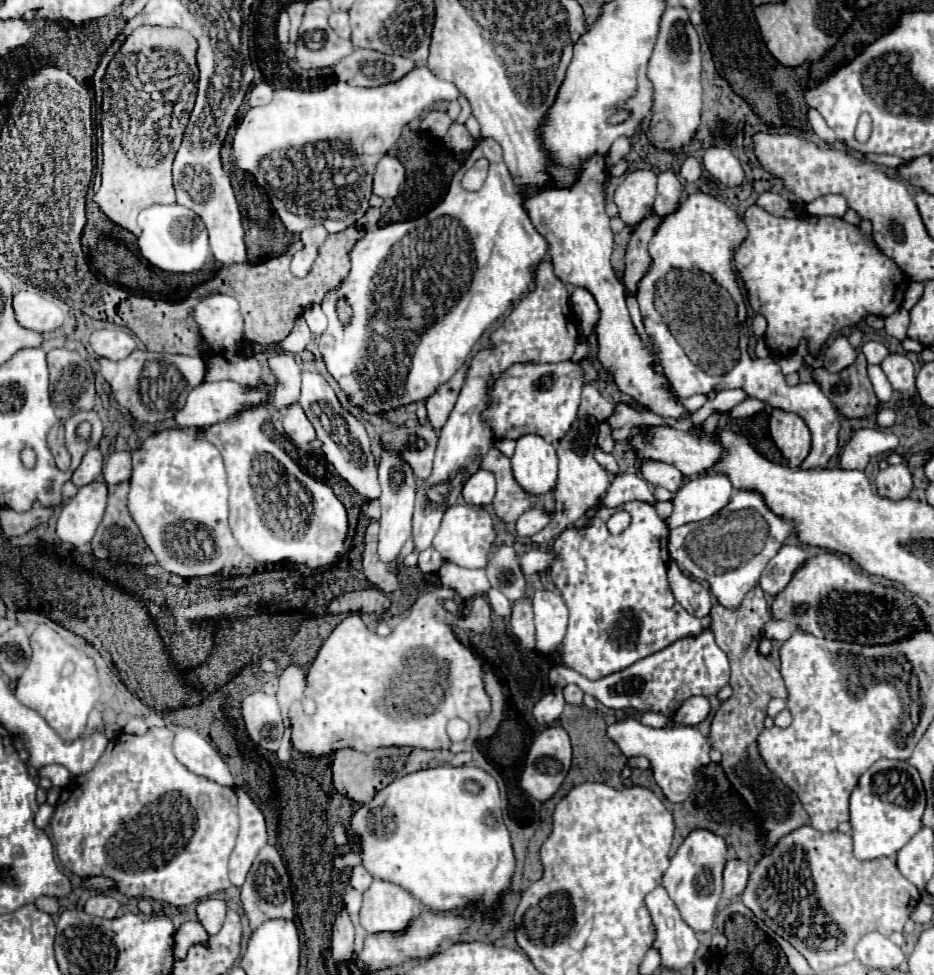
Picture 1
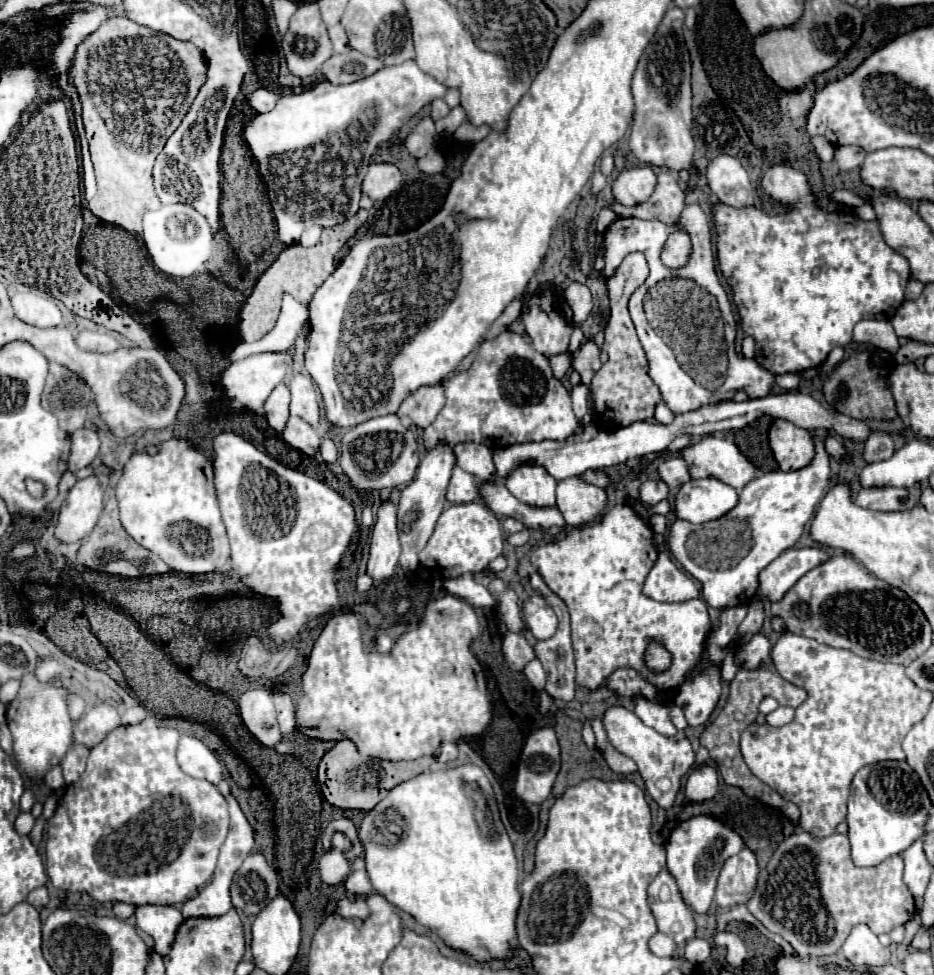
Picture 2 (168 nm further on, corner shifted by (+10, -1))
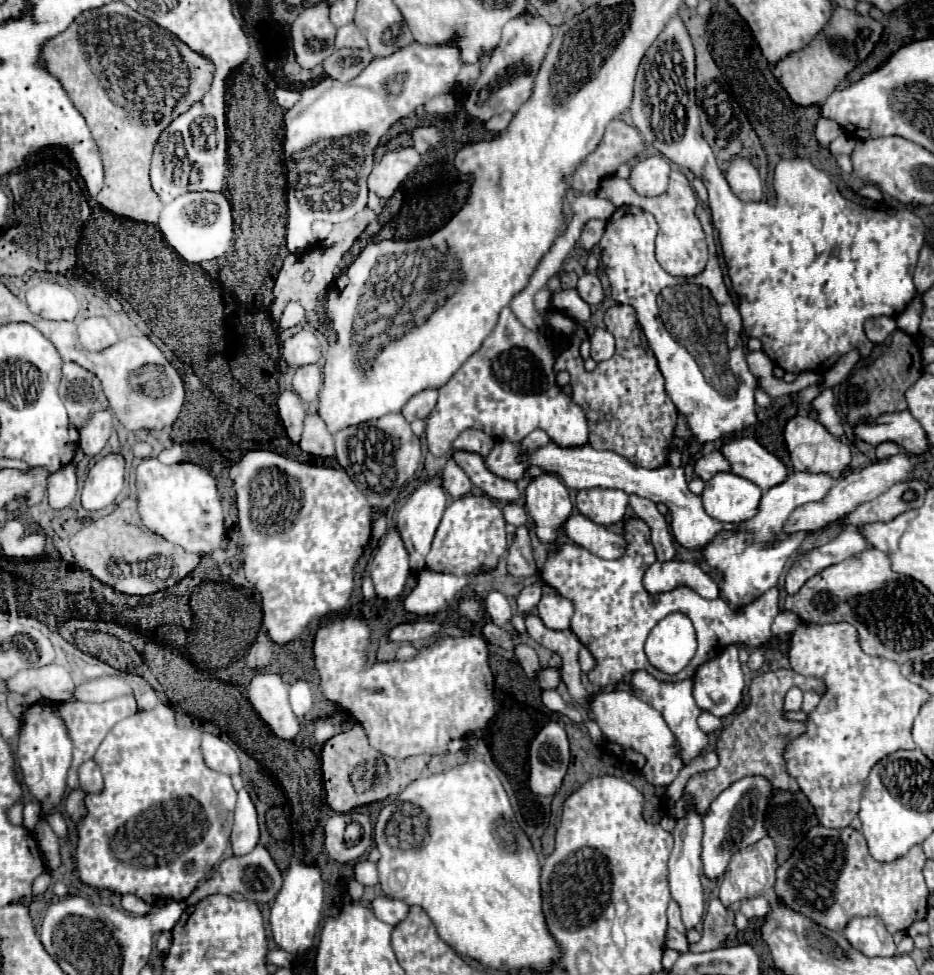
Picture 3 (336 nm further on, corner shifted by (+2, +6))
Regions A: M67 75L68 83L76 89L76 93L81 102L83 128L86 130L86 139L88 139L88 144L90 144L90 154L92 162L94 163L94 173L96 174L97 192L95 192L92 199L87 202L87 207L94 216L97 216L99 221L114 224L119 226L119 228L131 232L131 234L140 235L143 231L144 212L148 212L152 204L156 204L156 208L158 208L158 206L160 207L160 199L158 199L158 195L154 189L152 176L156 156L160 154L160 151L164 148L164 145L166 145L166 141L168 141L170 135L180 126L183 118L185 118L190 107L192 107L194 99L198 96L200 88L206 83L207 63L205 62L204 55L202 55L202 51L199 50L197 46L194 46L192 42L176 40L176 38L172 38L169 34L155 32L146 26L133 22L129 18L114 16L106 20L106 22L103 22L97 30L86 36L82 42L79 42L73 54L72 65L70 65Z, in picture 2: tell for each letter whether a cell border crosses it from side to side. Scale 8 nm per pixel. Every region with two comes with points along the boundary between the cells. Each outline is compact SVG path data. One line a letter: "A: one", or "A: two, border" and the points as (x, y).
A: one

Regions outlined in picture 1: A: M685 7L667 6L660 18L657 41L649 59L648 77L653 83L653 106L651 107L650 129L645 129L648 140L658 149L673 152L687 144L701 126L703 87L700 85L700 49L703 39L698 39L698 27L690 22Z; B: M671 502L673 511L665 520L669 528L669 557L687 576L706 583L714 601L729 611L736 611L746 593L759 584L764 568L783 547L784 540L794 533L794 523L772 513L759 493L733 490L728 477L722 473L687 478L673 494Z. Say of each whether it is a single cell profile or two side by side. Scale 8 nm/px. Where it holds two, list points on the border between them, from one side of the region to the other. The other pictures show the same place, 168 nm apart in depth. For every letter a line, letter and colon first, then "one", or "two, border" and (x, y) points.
A: one
B: two, border (733, 490), (726, 504), (720, 510), (702, 520), (685, 522), (669, 530)

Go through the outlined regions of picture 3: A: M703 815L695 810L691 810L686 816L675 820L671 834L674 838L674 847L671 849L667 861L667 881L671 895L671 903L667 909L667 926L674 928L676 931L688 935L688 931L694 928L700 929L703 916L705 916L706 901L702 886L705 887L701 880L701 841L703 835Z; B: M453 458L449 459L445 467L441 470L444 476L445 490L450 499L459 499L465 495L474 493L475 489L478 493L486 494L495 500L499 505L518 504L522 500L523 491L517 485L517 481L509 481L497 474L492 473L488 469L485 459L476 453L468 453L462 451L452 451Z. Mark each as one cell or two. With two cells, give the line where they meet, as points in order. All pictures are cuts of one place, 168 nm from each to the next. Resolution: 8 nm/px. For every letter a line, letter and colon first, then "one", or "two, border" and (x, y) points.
A: two, border (672, 901), (678, 905), (681, 922), (689, 929)
B: two, border (453, 457), (453, 460), (465, 472), (475, 488)

